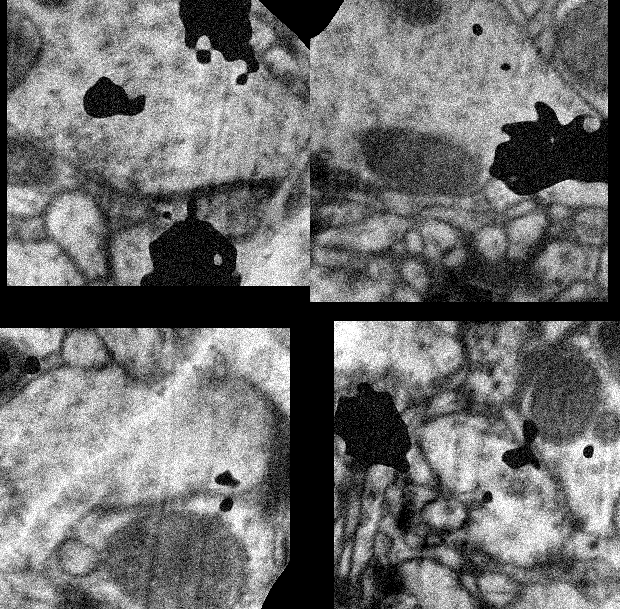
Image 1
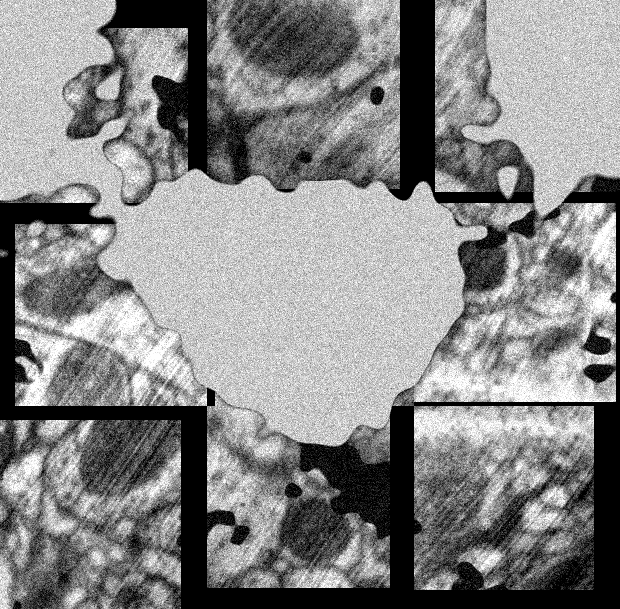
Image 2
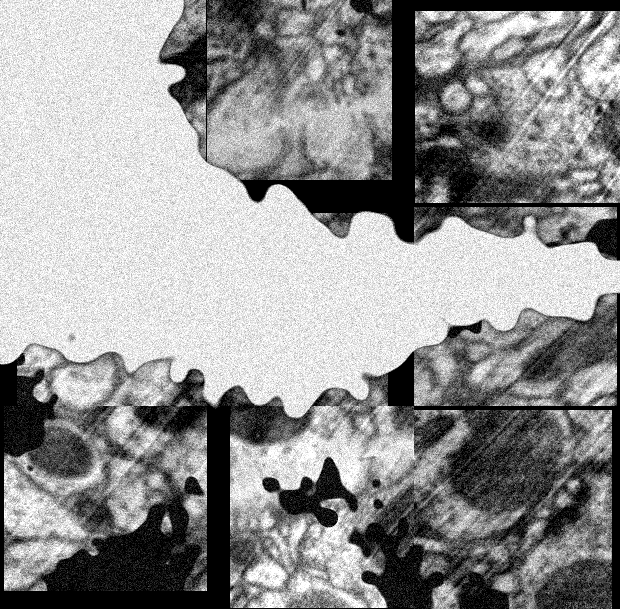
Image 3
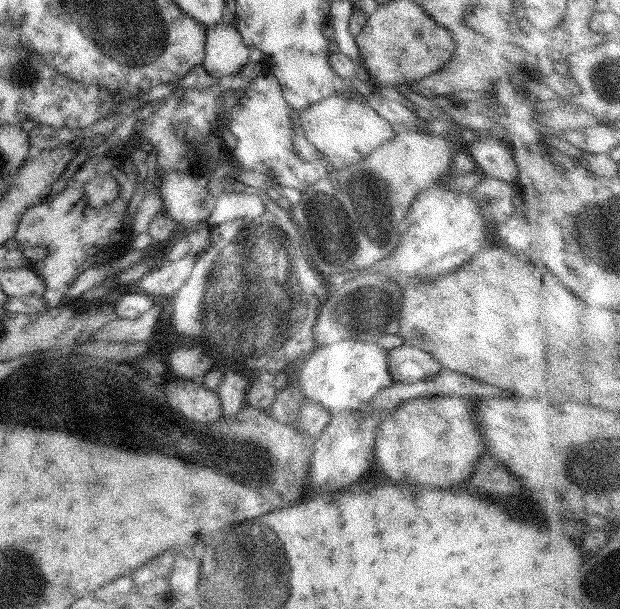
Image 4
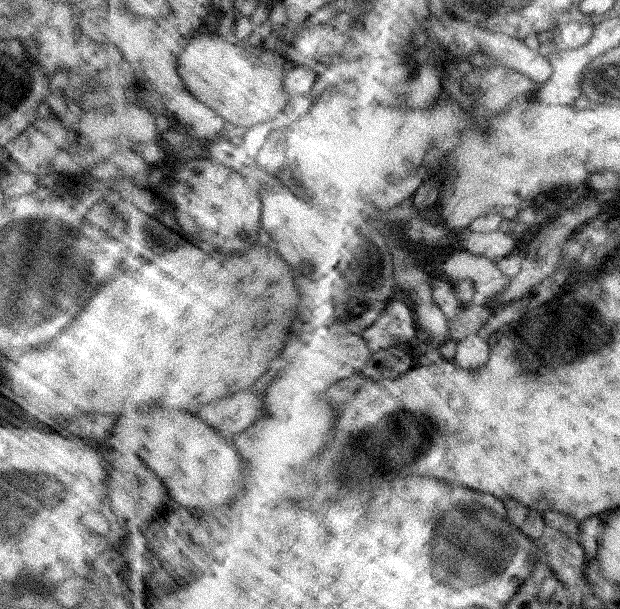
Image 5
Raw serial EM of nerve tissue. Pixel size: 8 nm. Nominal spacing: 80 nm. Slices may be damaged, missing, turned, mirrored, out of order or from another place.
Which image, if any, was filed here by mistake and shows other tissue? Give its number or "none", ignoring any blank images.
3

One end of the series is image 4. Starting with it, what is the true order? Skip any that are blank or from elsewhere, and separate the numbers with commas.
4, 2, 1, 5

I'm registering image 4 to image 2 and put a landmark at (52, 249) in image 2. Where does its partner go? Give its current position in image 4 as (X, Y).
(264, 416)

